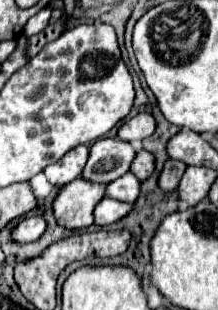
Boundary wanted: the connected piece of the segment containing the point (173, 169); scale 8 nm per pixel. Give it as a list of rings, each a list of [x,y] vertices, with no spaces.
[[[167,159],[165,167],[163,167],[161,175],[159,175],[159,187],[163,187],[163,191],[167,191],[167,193],[175,191],[175,189],[177,189],[177,183],[179,183],[183,171],[185,171],[185,167],[187,167],[187,165],[181,163],[181,161]]]

